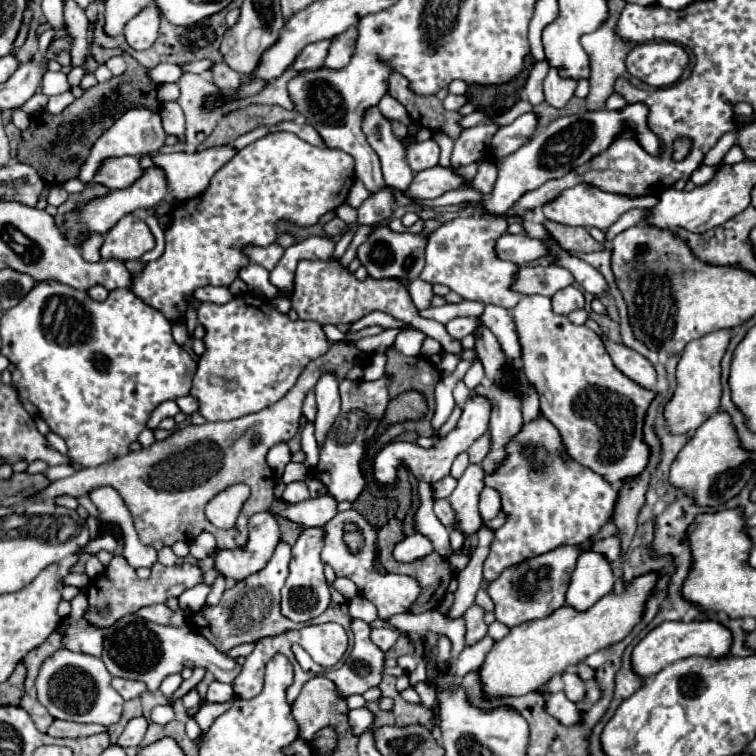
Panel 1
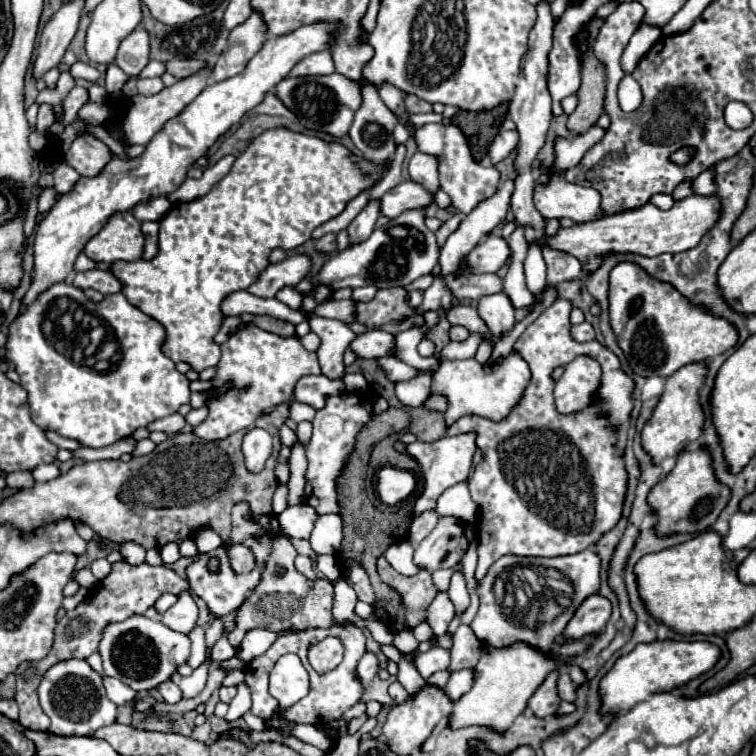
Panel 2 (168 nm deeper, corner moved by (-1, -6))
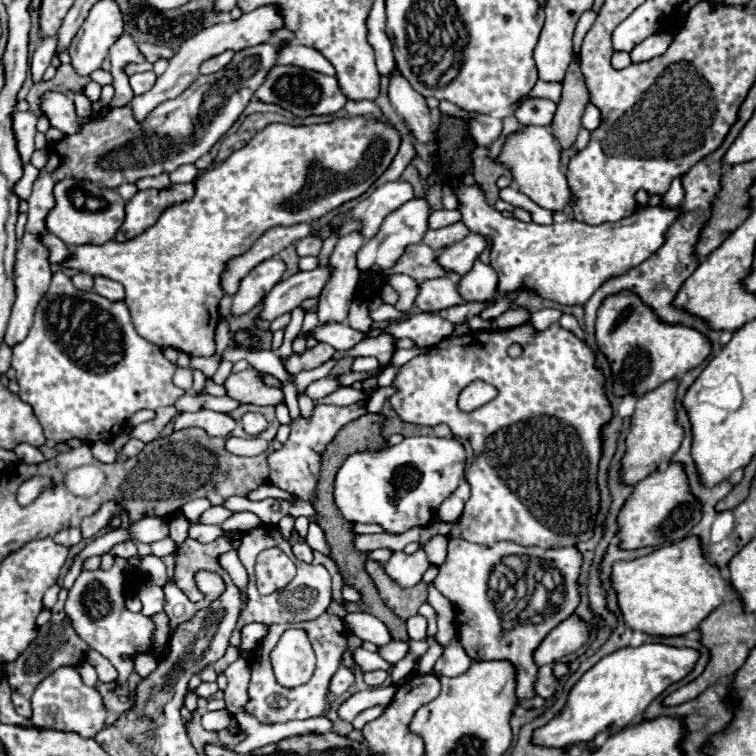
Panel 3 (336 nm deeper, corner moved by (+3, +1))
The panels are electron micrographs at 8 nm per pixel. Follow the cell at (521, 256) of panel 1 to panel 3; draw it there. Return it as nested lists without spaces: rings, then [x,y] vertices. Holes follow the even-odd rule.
[[[470,233],[466,239],[446,247],[438,257],[436,263],[446,271],[446,273],[456,273],[456,275],[466,275],[472,269],[472,263],[478,259],[478,255],[484,251],[486,241],[484,237]]]

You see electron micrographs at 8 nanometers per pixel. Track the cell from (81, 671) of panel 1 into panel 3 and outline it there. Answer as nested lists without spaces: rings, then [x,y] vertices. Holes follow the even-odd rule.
[[[60,667],[46,677],[34,691],[32,697],[32,725],[54,731],[74,731],[82,737],[94,737],[104,729],[104,705],[102,697],[94,687],[82,683],[76,667]]]

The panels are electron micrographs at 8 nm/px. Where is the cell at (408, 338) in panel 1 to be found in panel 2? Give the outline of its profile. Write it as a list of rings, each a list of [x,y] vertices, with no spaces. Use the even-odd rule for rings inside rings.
[[[370,330],[360,336],[356,336],[350,344],[350,348],[360,358],[382,358],[382,356],[394,356],[396,338],[394,334],[382,332],[382,330]]]

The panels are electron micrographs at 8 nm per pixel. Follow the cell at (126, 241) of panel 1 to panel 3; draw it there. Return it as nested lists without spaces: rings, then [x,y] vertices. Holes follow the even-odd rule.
[[[62,179],[60,183],[56,183],[54,195],[56,195],[56,203],[54,203],[52,211],[48,211],[44,223],[52,235],[56,235],[58,239],[62,239],[68,245],[86,245],[86,243],[100,245],[100,243],[106,243],[106,241],[114,239],[116,231],[124,223],[124,199],[114,189],[96,187],[96,183],[78,181],[78,179]],[[70,189],[82,189],[88,195],[88,203],[82,209],[76,209],[72,205],[70,195],[68,195]]]

